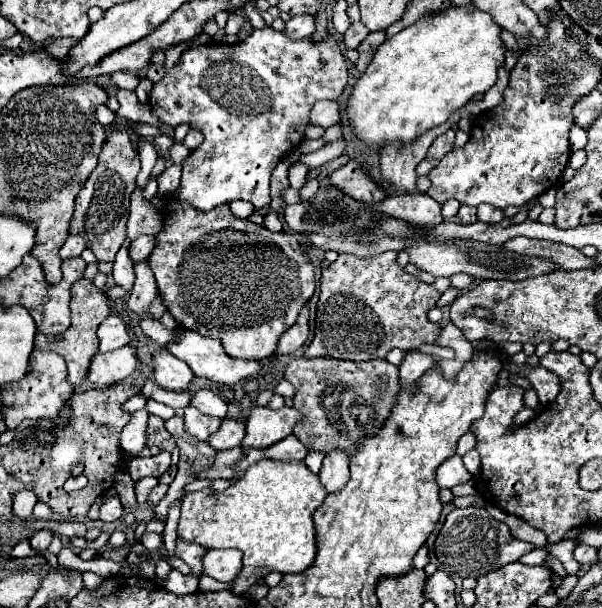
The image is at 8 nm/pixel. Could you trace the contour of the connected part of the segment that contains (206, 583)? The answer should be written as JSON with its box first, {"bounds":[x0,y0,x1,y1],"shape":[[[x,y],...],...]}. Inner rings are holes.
{"bounds":[199,574,231,591],"shape":[[[202,574],[199,577],[199,589],[202,591],[221,591],[221,590],[229,590],[231,588],[231,583],[223,583],[219,582],[207,575]]]}

